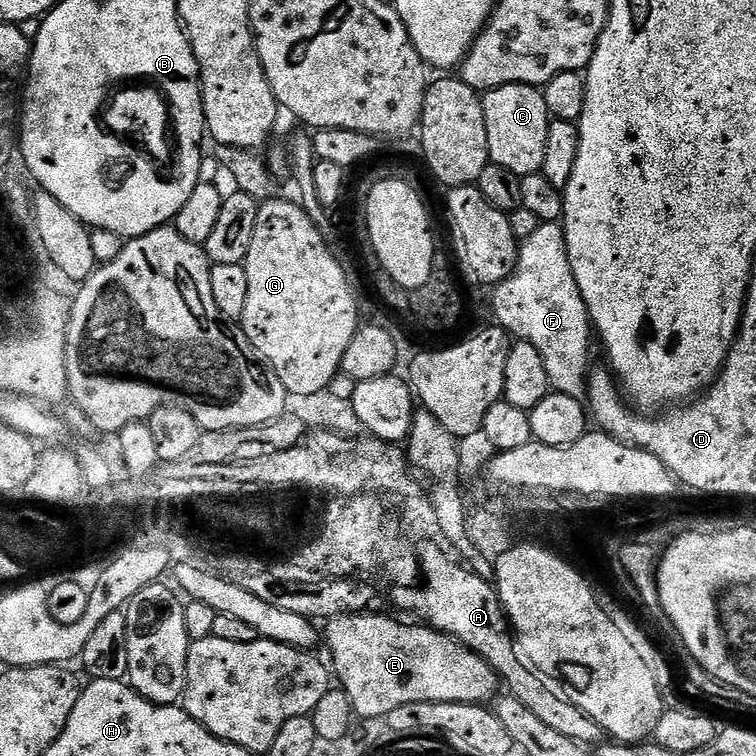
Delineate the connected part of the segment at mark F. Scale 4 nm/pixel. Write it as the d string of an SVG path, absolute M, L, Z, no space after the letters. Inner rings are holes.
M541 222L538 226L538 230L534 230L534 234L530 234L530 238L526 238L519 245L516 253L516 264L513 266L511 272L508 273L507 278L505 278L501 284L495 285L495 287L491 289L491 292L492 312L496 315L495 323L503 328L504 331L508 333L509 337L530 342L530 346L534 346L534 350L538 350L538 354L542 354L542 362L546 365L546 374L548 375L548 383L551 391L568 394L570 398L580 400L588 391L588 374L590 371L590 363L588 364L588 332L590 336L590 321L588 319L588 307L584 305L584 299L578 290L578 282L574 278L574 270L568 261L563 227L561 227L559 223L546 224Z

